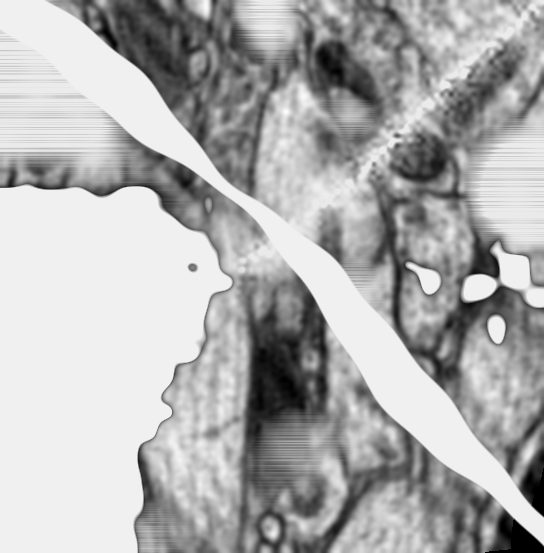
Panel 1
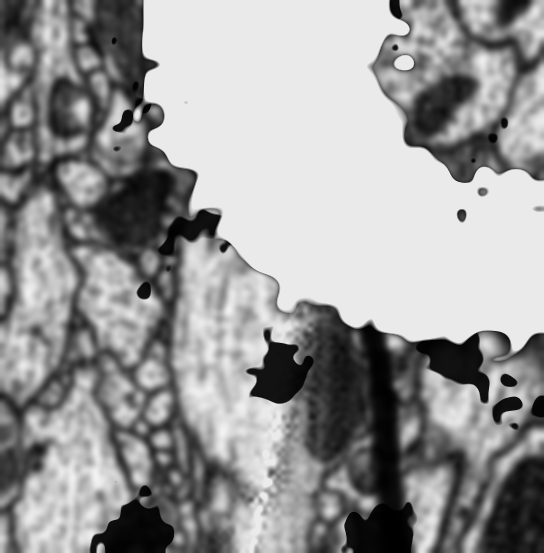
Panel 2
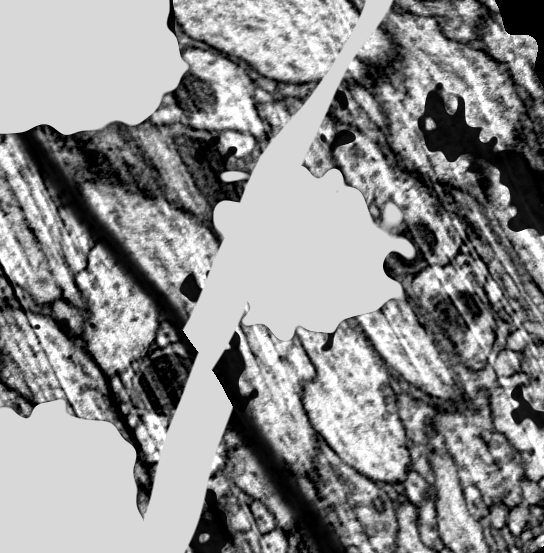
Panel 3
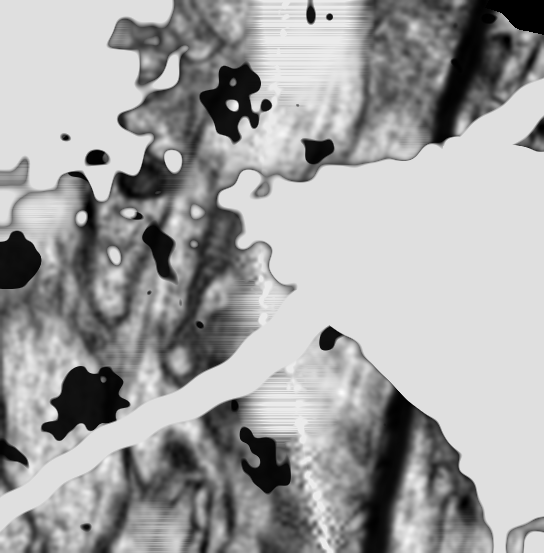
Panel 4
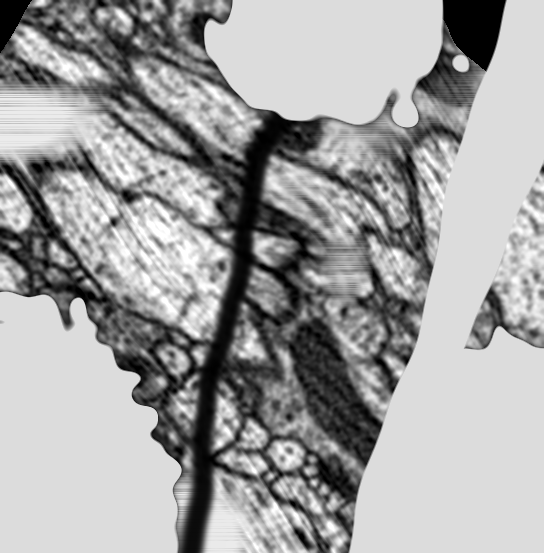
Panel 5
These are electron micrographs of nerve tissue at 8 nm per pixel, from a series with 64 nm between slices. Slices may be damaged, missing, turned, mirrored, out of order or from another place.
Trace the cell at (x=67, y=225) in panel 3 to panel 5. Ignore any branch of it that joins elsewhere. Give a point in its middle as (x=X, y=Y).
(x=255, y=465)

